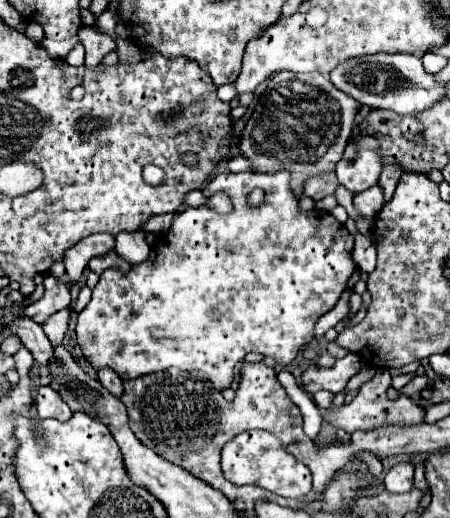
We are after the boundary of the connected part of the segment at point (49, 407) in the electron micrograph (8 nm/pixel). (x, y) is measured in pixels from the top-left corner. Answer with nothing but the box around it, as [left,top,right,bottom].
[35,386,73,422]

